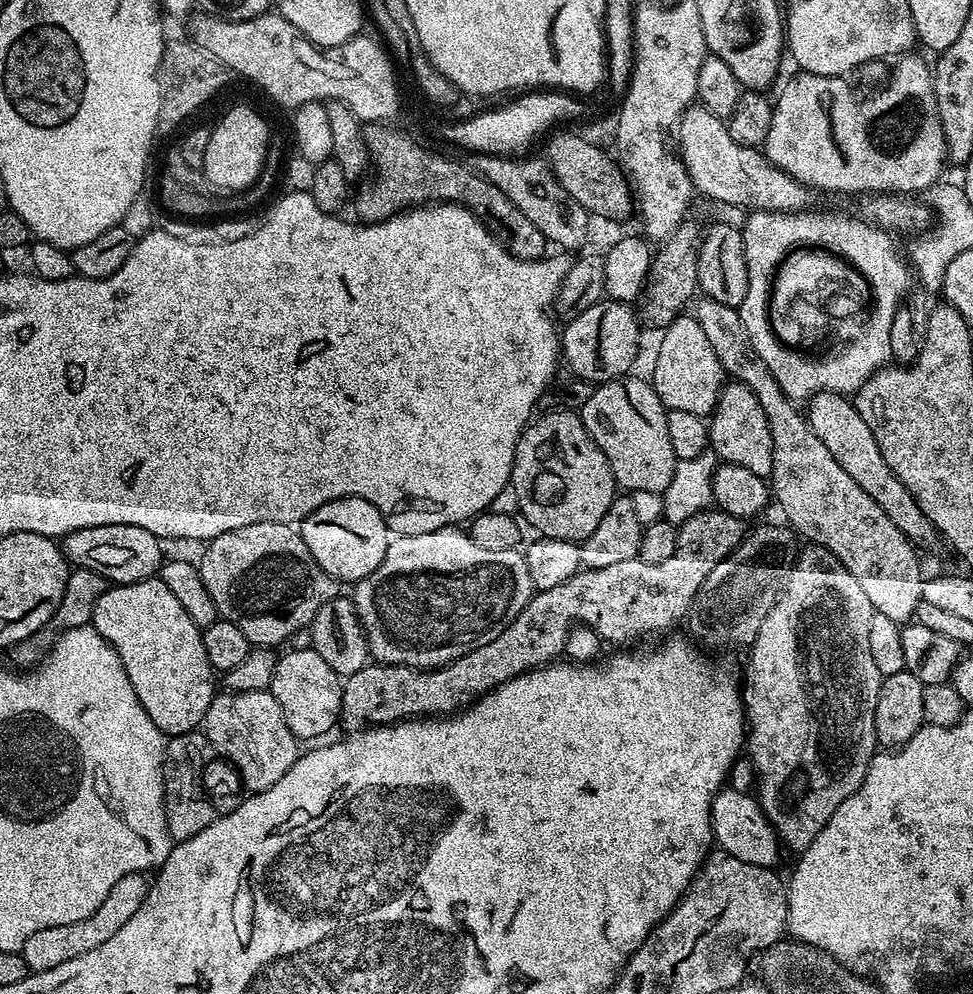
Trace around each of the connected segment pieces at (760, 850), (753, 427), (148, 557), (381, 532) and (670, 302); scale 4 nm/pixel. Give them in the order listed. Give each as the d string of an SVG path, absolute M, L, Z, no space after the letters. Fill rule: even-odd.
M731 786L725 787L712 797L712 839L719 851L734 854L741 862L750 862L754 866L775 869L780 860L782 841L755 795L739 793Z
M739 382L725 383L707 426L710 448L723 463L743 466L753 474L771 477L774 450L770 426L766 422L766 414L762 414L762 406L758 406L758 398L754 398L747 386Z
M107 524L74 530L63 537L62 551L64 559L72 568L94 570L113 585L133 584L151 580L159 573L160 566L165 561L159 549L159 540L159 536L150 534L150 530L142 530L142 526Z
M343 496L318 506L305 520L300 521L298 531L306 550L314 554L314 562L326 570L338 582L355 582L374 574L386 558L386 546L390 533L382 514L366 502L366 498Z
M686 218L655 249L652 269L648 272L648 280L644 283L642 299L638 304L638 316L641 321L649 320L657 330L663 330L673 324L677 316L687 309L684 307L687 306L688 299L690 304L697 295L700 283L696 273L696 262L700 257L701 239L702 228L699 228L692 218Z

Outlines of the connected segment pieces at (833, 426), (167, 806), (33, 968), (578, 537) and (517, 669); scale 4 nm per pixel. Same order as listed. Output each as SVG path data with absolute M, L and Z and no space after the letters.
M818 392L807 401L806 407L809 428L818 442L822 442L826 450L830 450L834 462L838 462L838 466L842 466L842 470L846 470L846 474L850 474L850 478L854 478L854 482L858 482L858 486L862 486L862 490L866 490L866 494L870 494L870 498L874 498L874 502L878 502L878 506L886 510L886 518L890 518L890 522L894 522L894 526L902 530L911 544L915 544L920 550L934 547L936 540L938 541L935 526L930 518L926 518L926 514L922 514L910 490L902 486L894 470L886 466L886 458L882 458L878 444L874 442L874 434L870 434L870 426L866 426L862 414L858 414L855 403L842 394Z
M203 731L187 732L181 736L171 737L164 745L164 817L168 833L173 841L189 840L198 834L198 830L206 830L210 822L218 822L226 814L230 814L240 805L242 785L235 768L220 755Z
M145 875L127 876L114 886L106 901L98 906L98 910L94 910L94 914L90 914L90 918L71 923L70 926L50 926L50 930L38 930L38 934L30 934L22 949L29 973L54 970L54 966L62 966L62 962L70 962L70 958L78 958L78 954L86 954L86 950L94 950L113 934L118 934L118 930L122 930L122 926L134 918L138 906L142 906L149 887Z
M557 410L537 415L525 427L512 463L510 486L516 495L516 507L523 523L537 528L541 537L549 540L574 540L583 542L602 522L606 510L610 510L612 501L618 495L618 485L606 462L606 454L598 450L594 438L586 430L579 415L572 410Z
M719 510L698 512L679 525L674 554L670 554L666 562L651 564L637 558L617 562L614 566L584 568L576 575L566 578L566 582L558 582L558 586L550 586L550 590L533 594L530 602L518 614L518 618L514 618L514 622L510 622L510 626L506 626L506 630L502 630L502 634L498 634L494 642L486 642L486 646L478 646L478 650L470 650L470 654L440 668L421 670L407 668L401 664L369 662L362 670L343 681L340 720L348 730L363 730L381 724L397 724L400 720L440 718L445 714L455 714L461 711L465 702L475 702L500 684L505 684L507 680L521 676L523 672L531 672L533 668L542 668L563 657L568 635L571 634L572 628L579 624L585 628L592 628L601 641L608 643L609 640L612 644L620 644L616 646L631 645L628 644L631 640L640 640L651 632L664 632L667 628L674 627L680 619L681 623L689 615L694 598L706 581L707 575L744 540L744 524L745 521L741 517L731 516Z

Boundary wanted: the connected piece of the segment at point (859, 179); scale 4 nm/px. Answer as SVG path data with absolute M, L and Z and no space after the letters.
M904 54L895 61L896 69L892 77L885 82L884 88L877 92L868 92L865 96L859 96L850 85L847 84L843 75L823 76L822 74L810 74L809 72L797 71L784 84L780 97L775 97L772 117L770 118L770 134L766 134L762 151L772 165L782 170L790 178L805 184L810 190L820 192L868 192L867 194L920 194L931 184L941 179L940 171L946 165L948 147L942 134L942 126L938 118L937 106L934 102L934 86L932 85L932 70L929 61L924 61L917 54Z

